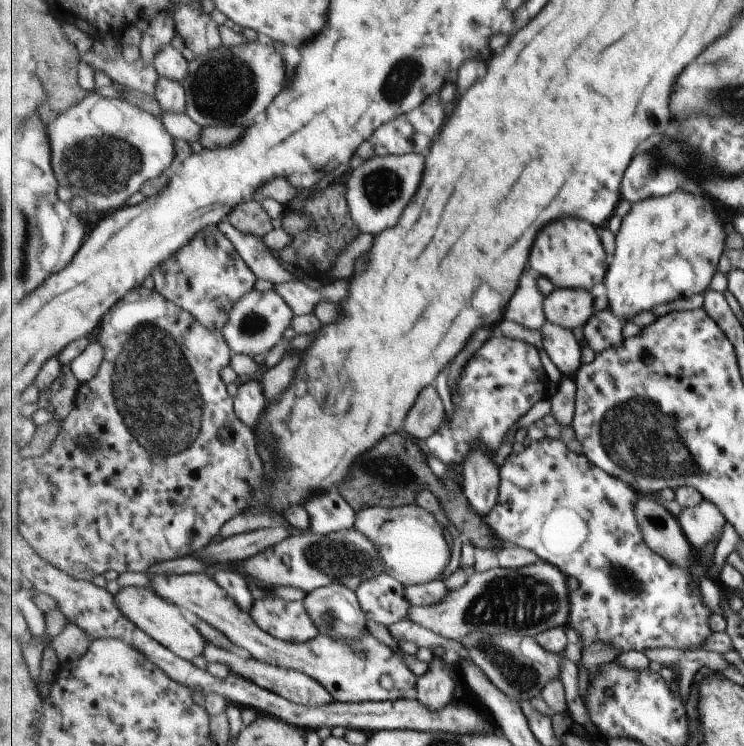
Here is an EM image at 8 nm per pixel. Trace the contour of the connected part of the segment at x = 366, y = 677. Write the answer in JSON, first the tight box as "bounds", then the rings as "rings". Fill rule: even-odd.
{"bounds":[149,573,418,703],"rings":[[[205,573],[183,575],[153,575],[149,577],[155,592],[176,606],[187,609],[201,621],[211,624],[216,630],[225,634],[236,651],[240,651],[259,660],[281,667],[294,669],[323,684],[329,693],[343,703],[383,703],[400,699],[416,699],[418,678],[407,666],[404,654],[391,650],[379,638],[375,638],[367,629],[360,637],[333,639],[332,635],[320,633],[313,641],[291,643],[280,640],[263,631],[253,620],[252,615],[240,610],[236,600],[216,582],[213,576]],[[381,674],[389,674],[393,687],[385,690],[381,686]]]}

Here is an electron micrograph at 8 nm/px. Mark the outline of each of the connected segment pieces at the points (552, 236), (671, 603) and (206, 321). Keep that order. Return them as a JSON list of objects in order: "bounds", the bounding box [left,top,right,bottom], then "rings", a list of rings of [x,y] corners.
[{"bounds":[531,218,611,292],"rings":[[[565,218],[549,224],[535,242],[531,266],[541,272],[555,288],[582,289],[591,292],[597,284],[604,282],[607,277],[611,259],[605,252],[600,232],[589,222],[579,218]]]},{"bounds":[484,438,713,654],"rings":[[[546,438],[543,442],[532,441],[529,446],[524,448],[523,452],[519,452],[519,454],[512,452],[506,458],[504,464],[500,467],[498,504],[484,519],[484,522],[496,533],[498,541],[501,541],[502,544],[506,546],[514,544],[531,550],[544,561],[549,561],[554,566],[557,566],[557,568],[564,572],[567,578],[574,577],[576,579],[577,588],[571,591],[571,618],[569,618],[567,624],[581,635],[580,648],[593,644],[595,640],[601,640],[615,647],[619,654],[628,651],[644,652],[648,649],[661,649],[665,647],[696,651],[701,649],[700,647],[713,632],[710,624],[713,612],[709,611],[709,608],[704,604],[704,596],[700,592],[700,586],[693,586],[693,580],[691,580],[691,574],[689,574],[691,570],[682,570],[672,566],[669,562],[665,561],[665,558],[653,552],[644,542],[634,512],[634,505],[638,500],[637,493],[623,480],[609,475],[605,470],[592,464],[587,456],[572,452],[561,438],[558,440]]]},{"bounds":[152,225,255,329],"rings":[[[217,225],[206,227],[190,244],[181,248],[165,266],[152,276],[155,289],[165,299],[187,310],[209,329],[221,329],[228,322],[229,312],[245,294],[254,290],[255,274],[243,261],[231,240]]]}]

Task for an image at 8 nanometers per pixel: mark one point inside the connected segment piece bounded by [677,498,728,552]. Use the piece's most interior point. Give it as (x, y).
(702, 523)

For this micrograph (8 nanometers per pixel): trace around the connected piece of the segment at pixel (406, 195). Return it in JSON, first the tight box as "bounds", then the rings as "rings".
{"bounds":[343,154,425,234],"rings":[[[405,154],[369,158],[361,166],[349,171],[348,178],[343,184],[346,186],[346,200],[351,217],[359,230],[377,234],[385,228],[393,228],[399,222],[399,216],[403,214],[409,200],[417,194],[423,168],[425,156]]]}

